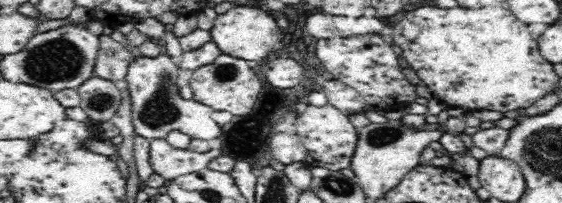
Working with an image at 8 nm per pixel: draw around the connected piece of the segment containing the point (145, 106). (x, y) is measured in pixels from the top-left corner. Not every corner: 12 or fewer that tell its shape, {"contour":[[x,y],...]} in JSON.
{"contour":[[164,52],[129,64],[132,125],[151,141],[181,131],[208,141],[213,108],[183,99]]}

